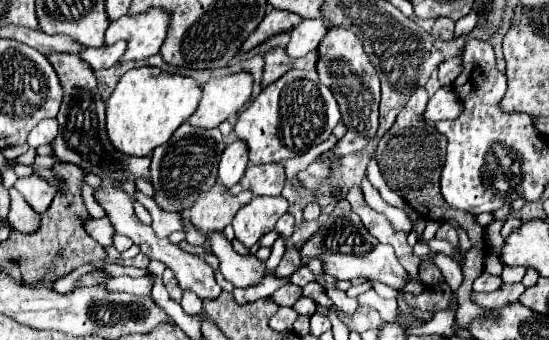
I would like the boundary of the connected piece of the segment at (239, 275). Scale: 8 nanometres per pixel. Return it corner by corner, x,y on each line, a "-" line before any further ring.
211,233
209,245
215,257
221,261
219,269
223,277
235,287
255,287
269,273
265,263
259,261
255,255
249,255
249,257
237,255
223,233

